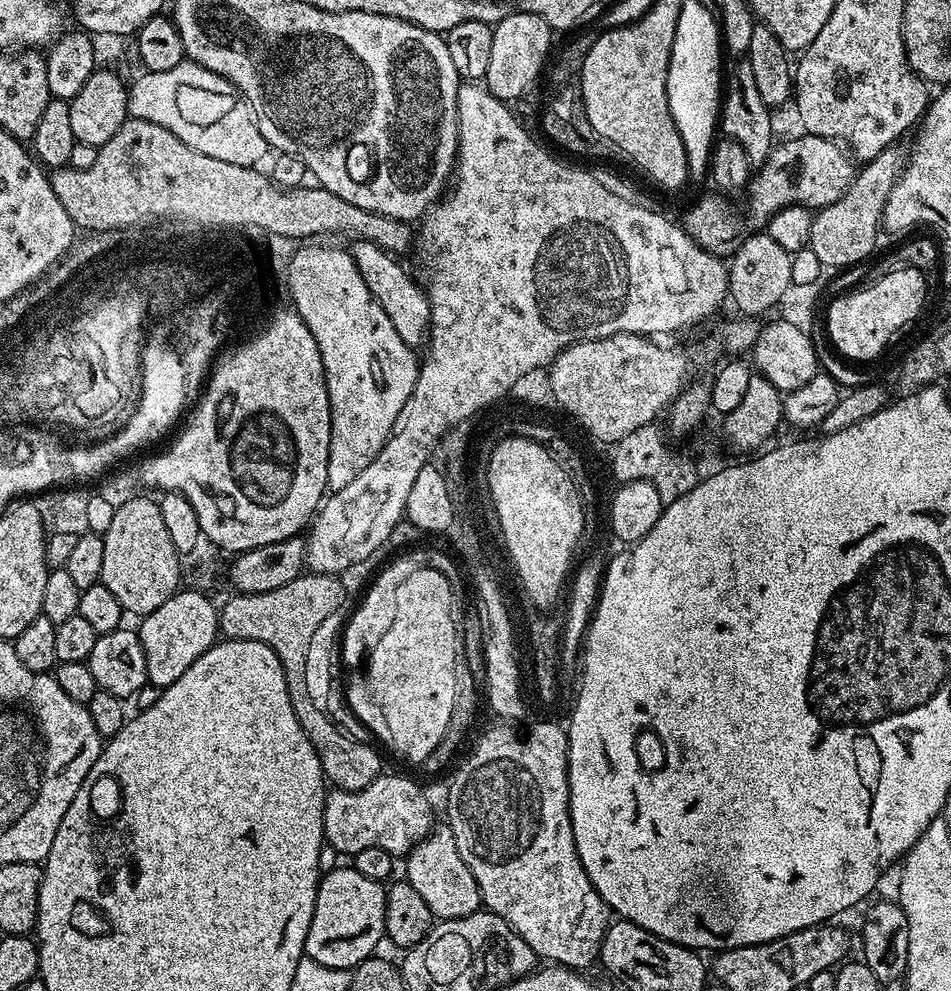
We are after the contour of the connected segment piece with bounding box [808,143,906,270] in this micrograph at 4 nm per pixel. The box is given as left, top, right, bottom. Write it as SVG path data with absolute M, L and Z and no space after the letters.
M899 143L891 144L888 148L882 150L882 154L878 154L874 159L867 161L861 167L864 169L861 172L859 169L853 175L850 186L844 191L842 198L838 198L838 202L830 202L830 206L819 209L813 215L808 247L814 250L814 254L818 257L818 262L822 262L825 270L848 268L851 264L860 264L875 250L876 235L881 235L882 232L886 198L890 198L890 190L894 190L896 180L900 177L901 172L904 171L906 163L905 149L902 150L900 147Z

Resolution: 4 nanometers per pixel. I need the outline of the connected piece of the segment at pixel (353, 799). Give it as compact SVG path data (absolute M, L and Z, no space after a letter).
M382 774L362 790L347 792L338 788L324 798L324 838L327 847L344 858L369 846L378 846L394 858L403 857L419 840L425 840L433 827L432 804L408 776Z

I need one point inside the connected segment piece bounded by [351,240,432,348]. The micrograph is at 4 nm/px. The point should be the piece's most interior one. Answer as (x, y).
(406, 303)

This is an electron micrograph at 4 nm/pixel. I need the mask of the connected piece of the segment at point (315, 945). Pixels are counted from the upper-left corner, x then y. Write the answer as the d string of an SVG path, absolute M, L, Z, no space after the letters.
M337 866L321 875L314 918L310 918L310 930L304 943L304 956L322 966L351 970L379 949L376 947L385 939L385 926L385 885L379 880L362 878L362 874L351 866Z

